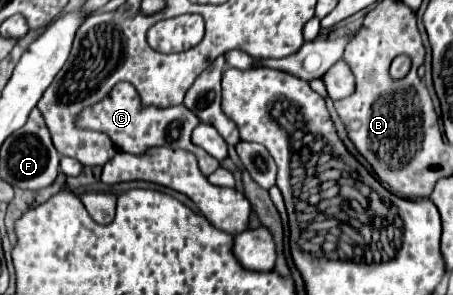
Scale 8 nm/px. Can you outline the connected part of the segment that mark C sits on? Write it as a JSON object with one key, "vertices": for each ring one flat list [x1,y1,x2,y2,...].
{"vertices":[[117,84,117,88,113,88,113,92,107,96,107,100,97,102,97,106,93,106,93,108,85,108,85,112,81,112,77,122,81,124,81,128,105,132,113,140,115,148,121,152,139,156,139,154,145,154,149,148,171,146,171,148,183,148,183,150,193,152,199,160,199,170,205,176,209,176,211,172,215,172,219,168,219,162,213,156,209,156,203,148,199,148,191,142,191,132,199,124,199,118,193,116,193,112,189,112,183,104,169,106,169,108,143,106,139,94,131,92,131,84]]}

